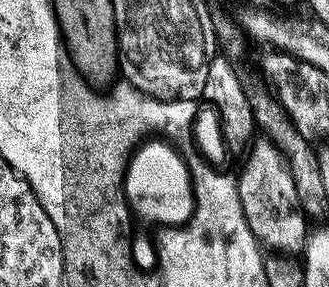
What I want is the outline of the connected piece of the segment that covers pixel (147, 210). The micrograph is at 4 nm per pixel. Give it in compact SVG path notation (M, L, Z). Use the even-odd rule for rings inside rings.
M164 139L145 140L129 161L125 195L131 212L150 223L182 226L194 214L194 188L186 162L173 144Z

